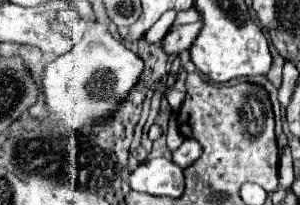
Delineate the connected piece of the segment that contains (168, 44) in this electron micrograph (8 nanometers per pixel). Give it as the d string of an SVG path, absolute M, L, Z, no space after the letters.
M201 22L185 24L185 26L171 26L161 42L165 54L171 56L171 54L179 54L183 50L189 50L189 46L193 42L193 34L197 34L199 28L201 28Z

